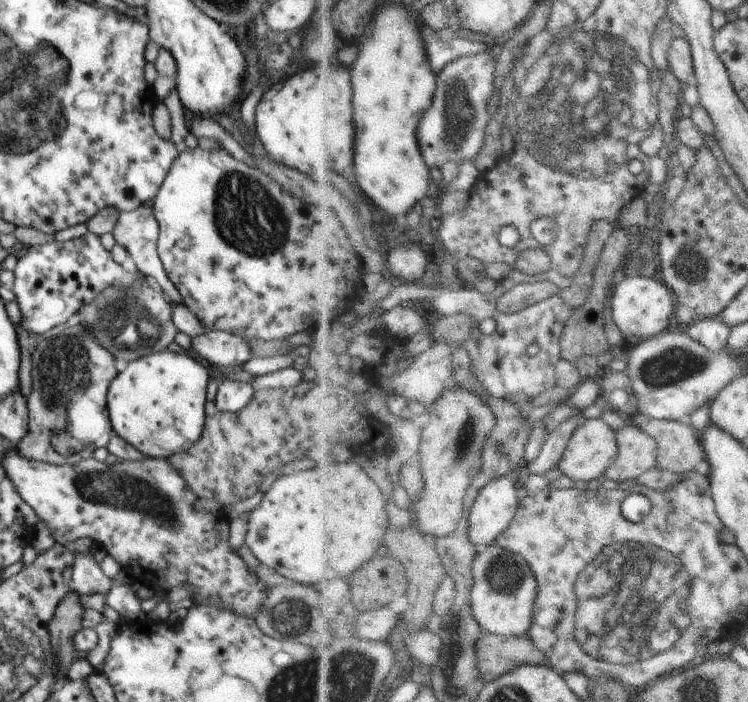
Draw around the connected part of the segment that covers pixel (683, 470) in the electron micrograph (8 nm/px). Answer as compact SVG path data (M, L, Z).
M639 413L630 422L636 424L636 426L659 442L659 467L661 469L675 472L678 476L684 476L686 473L695 471L700 462L708 460L708 452L702 442L702 438L689 421L660 420L644 413Z

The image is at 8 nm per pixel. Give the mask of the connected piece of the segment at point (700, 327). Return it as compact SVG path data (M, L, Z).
M724 313L697 320L686 329L698 342L713 351L728 347L728 340L732 334L732 327L726 322Z

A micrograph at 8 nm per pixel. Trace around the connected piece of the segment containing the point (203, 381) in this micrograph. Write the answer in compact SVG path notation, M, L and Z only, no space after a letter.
M169 349L129 362L107 390L107 407L114 434L145 457L167 459L189 449L205 427L206 388L210 367L198 357Z

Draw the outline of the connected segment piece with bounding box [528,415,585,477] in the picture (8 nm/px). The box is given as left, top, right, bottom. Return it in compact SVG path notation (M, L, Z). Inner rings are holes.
M578 415L562 423L547 440L546 446L544 446L539 459L528 466L530 468L530 474L544 477L544 474L546 474L548 470L552 470L554 466L558 465L564 453L567 451L571 438L584 422L585 419L583 415Z

